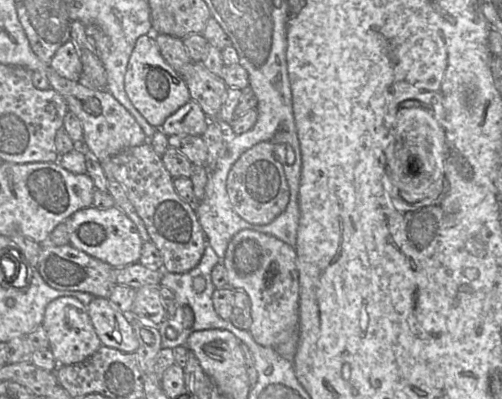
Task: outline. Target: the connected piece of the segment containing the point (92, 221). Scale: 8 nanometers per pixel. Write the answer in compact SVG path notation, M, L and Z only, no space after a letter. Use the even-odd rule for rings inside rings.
M90 206L78 210L65 221L69 245L113 267L138 263L144 241L134 222L118 207L98 209Z

